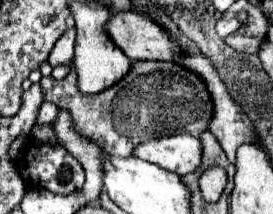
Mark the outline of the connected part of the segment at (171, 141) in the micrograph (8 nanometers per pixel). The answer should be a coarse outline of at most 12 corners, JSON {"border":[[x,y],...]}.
{"border":[[188,134],[138,144],[134,156],[182,176],[202,146]]}

